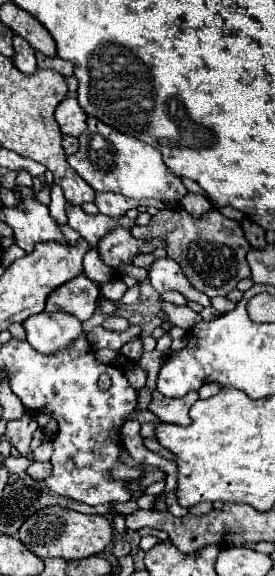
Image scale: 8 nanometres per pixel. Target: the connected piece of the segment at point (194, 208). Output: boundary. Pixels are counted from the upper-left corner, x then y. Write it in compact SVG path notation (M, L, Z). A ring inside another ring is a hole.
M188 192L188 194L186 194L186 198L182 198L180 208L184 208L186 212L190 212L192 216L202 216L202 214L204 214L204 212L208 212L212 206L210 206L210 202L208 202L208 198L206 198L206 196Z

